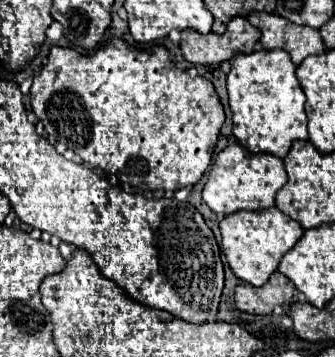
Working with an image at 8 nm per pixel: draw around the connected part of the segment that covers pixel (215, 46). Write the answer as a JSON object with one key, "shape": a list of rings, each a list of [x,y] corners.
{"shape":[[[234,16],[228,22],[224,34],[200,34],[196,30],[182,30],[180,48],[188,62],[212,66],[230,60],[236,52],[252,52],[258,40],[258,28],[254,28],[244,16]]]}

